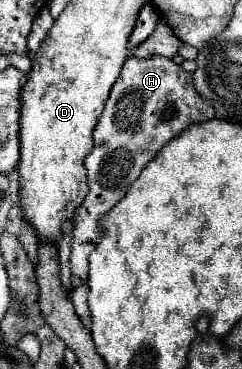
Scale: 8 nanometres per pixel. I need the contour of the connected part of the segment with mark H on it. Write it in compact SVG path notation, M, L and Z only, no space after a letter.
M152 55L150 59L126 59L122 73L110 91L104 113L94 129L94 149L84 161L88 169L90 193L74 215L70 243L72 275L86 281L88 255L102 237L100 217L126 195L128 187L134 183L146 163L152 161L158 151L168 141L176 139L186 127L208 119L214 119L214 107L196 93L192 73L186 73L180 65L162 55Z

